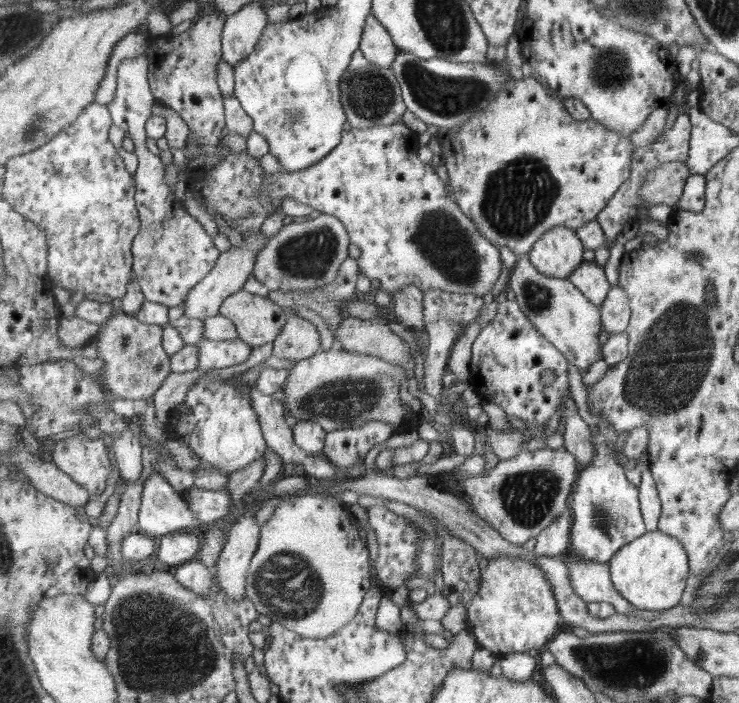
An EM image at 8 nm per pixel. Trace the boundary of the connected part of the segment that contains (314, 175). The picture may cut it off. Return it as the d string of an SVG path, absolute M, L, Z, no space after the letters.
M403 122L373 128L352 128L350 131L343 133L339 146L335 147L325 159L320 160L313 167L302 171L293 171L292 173L277 172L272 174L266 171L266 176L264 176L266 182L262 182L262 185L264 186L264 191L267 191L272 196L276 212L281 212L285 197L293 197L296 201L308 204L310 207L319 210L322 215L337 216L343 221L343 225L346 226L346 230L349 232L350 243L359 246L361 251L363 251L363 256L359 258L358 262L359 269L365 276L369 276L369 279L379 281L381 289L395 294L401 291L401 289L413 285L424 292L438 289L439 291L457 293L459 295L485 296L485 294L491 293L495 282L499 280L501 267L504 267L502 253L499 251L498 246L493 245L486 237L483 237L475 221L471 220L469 216L465 216L463 209L459 206L454 196L449 196L449 190L447 190L449 186L445 185L443 178L437 174L437 170L433 166L421 160L421 157L418 155L419 147L419 134Z

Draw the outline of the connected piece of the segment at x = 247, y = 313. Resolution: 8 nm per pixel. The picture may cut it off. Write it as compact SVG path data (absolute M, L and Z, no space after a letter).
M241 290L225 300L225 303L221 305L220 314L230 318L238 328L240 339L253 347L275 342L289 317L287 310L277 305L273 300L251 294L247 290Z

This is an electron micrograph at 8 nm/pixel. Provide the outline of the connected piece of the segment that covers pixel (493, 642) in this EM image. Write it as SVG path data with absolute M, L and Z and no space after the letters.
M500 556L488 560L486 568L482 571L482 587L467 609L469 628L475 633L479 646L498 655L526 653L531 648L541 651L559 632L561 626L561 613L552 586L540 566L532 562L530 557Z

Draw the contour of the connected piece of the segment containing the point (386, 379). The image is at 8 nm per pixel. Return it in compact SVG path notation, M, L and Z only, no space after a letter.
M343 348L321 350L315 357L297 363L291 369L291 374L283 390L285 399L282 400L287 409L291 409L295 423L302 420L312 420L323 425L327 433L341 428L359 428L372 420L380 420L393 424L393 427L404 426L406 418L413 415L409 406L401 400L401 382L409 382L410 374L401 366L395 366L383 358L345 351Z

